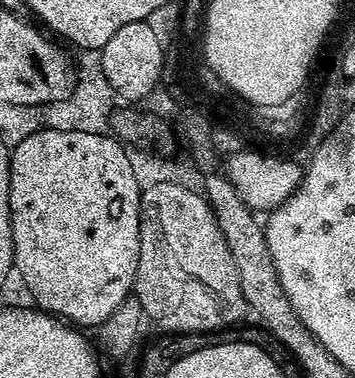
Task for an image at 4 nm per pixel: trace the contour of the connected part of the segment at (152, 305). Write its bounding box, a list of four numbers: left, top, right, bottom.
[132,183,247,334]

